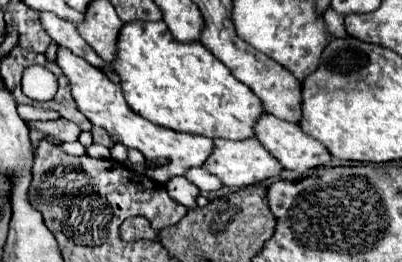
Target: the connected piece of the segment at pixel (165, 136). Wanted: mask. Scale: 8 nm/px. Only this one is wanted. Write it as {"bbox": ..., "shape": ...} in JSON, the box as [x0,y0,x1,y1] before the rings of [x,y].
{"bbox":[56,46,214,184],"shape":[[[62,46],[58,48],[56,62],[70,80],[72,96],[74,96],[80,112],[84,112],[86,118],[94,126],[106,128],[108,134],[114,138],[114,142],[120,142],[126,148],[140,150],[144,154],[146,162],[156,164],[148,174],[154,182],[168,184],[172,178],[184,176],[184,172],[188,168],[204,166],[210,152],[214,150],[214,140],[204,138],[204,136],[192,136],[192,134],[184,134],[184,132],[174,132],[174,130],[156,126],[156,124],[148,122],[146,118],[138,116],[132,108],[128,108],[126,98],[122,96],[122,88],[118,88],[118,84],[112,84],[102,70],[90,66],[86,60],[82,60],[80,56],[74,56],[70,50],[66,50]]]}

